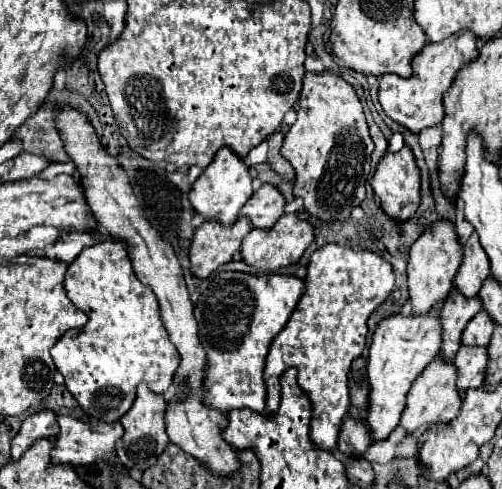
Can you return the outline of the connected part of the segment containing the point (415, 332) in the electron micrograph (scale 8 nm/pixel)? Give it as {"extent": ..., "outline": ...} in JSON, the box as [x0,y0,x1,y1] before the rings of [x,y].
{"extent":[368,305,442,441],"outline":[[[438,305],[426,315],[390,315],[382,319],[372,335],[370,355],[368,355],[368,381],[372,385],[368,425],[374,441],[388,437],[400,423],[400,415],[406,407],[406,395],[412,381],[422,373],[422,369],[438,355],[438,345],[442,345],[442,329],[438,329]]]}

